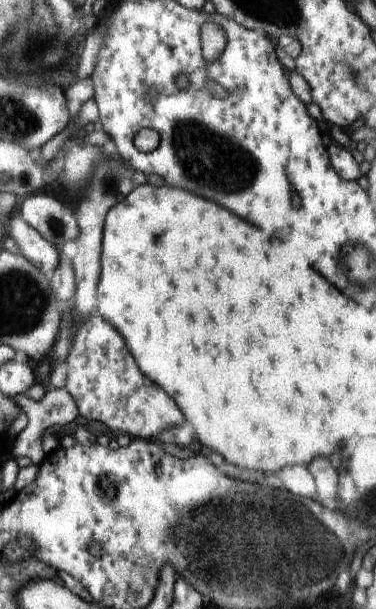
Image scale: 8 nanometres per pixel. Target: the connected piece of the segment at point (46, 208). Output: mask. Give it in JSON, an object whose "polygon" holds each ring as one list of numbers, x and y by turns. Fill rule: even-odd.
{"polygon":[[43,192,28,195,20,207,22,219,48,243,61,248,79,236,75,211]]}

